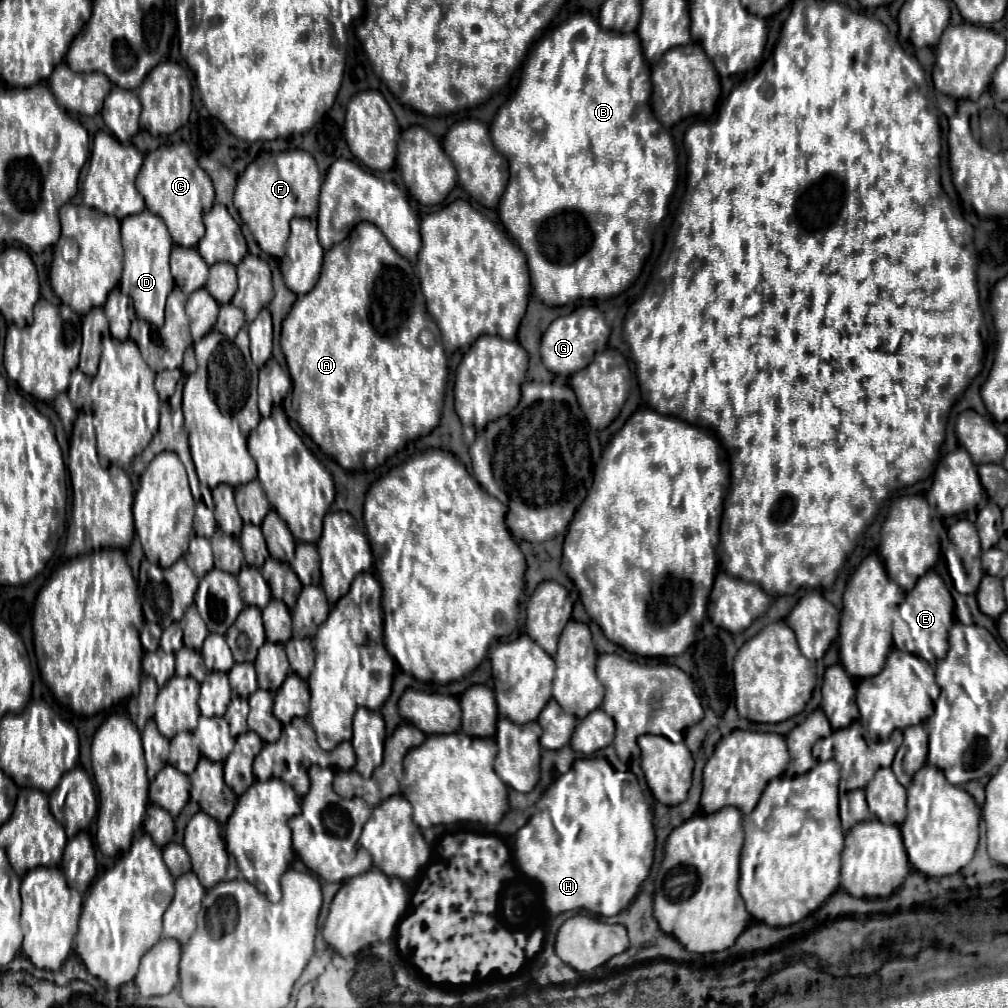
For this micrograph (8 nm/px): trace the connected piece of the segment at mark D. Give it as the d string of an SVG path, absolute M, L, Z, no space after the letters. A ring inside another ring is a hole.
M144 209L138 215L130 215L121 221L121 242L124 251L123 272L120 291L134 303L136 318L158 329L164 323L164 305L174 287L168 257L172 250L172 239L166 225L158 215Z

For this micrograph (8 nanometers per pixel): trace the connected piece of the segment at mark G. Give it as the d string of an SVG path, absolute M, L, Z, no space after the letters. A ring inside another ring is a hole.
M578 307L570 315L558 317L556 321L552 321L552 325L546 329L540 345L542 363L546 365L548 371L570 377L574 371L580 371L582 367L586 367L590 359L594 359L596 351L606 347L608 335L610 335L610 327L606 325L602 311L598 311L596 307Z

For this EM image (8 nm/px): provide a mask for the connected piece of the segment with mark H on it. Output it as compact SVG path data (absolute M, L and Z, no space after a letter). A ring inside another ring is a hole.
M584 757L584 759L578 759L574 761L572 769L564 775L560 775L546 791L544 795L540 797L540 801L534 805L534 813L532 817L528 819L528 823L516 833L516 843L514 843L514 859L516 863L520 865L520 869L542 883L544 887L544 903L548 907L550 913L564 913L564 911L574 911L574 909L588 909L590 913L596 913L596 915L602 915L602 917L614 917L618 915L622 909L626 909L632 899L636 897L642 881L648 877L650 873L650 867L653 863L654 853L654 827L652 827L652 811L644 799L644 793L640 789L640 783L636 779L636 775L632 771L627 771L630 768L631 761L622 761L622 765L614 767L610 765L604 757Z

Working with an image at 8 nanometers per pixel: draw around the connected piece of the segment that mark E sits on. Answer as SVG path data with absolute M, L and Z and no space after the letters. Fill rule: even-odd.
M928 571L918 579L916 587L905 595L904 603L898 606L892 621L894 646L925 659L931 665L945 657L948 650L948 629L954 623L954 601L950 591L938 573Z

